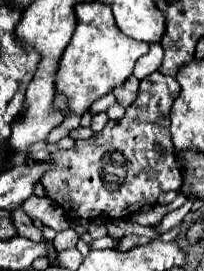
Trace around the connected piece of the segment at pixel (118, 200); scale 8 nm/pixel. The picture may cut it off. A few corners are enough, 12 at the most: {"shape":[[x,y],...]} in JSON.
{"shape":[[153,72],[121,120],[53,152],[45,196],[127,218],[179,190],[177,80]]}

